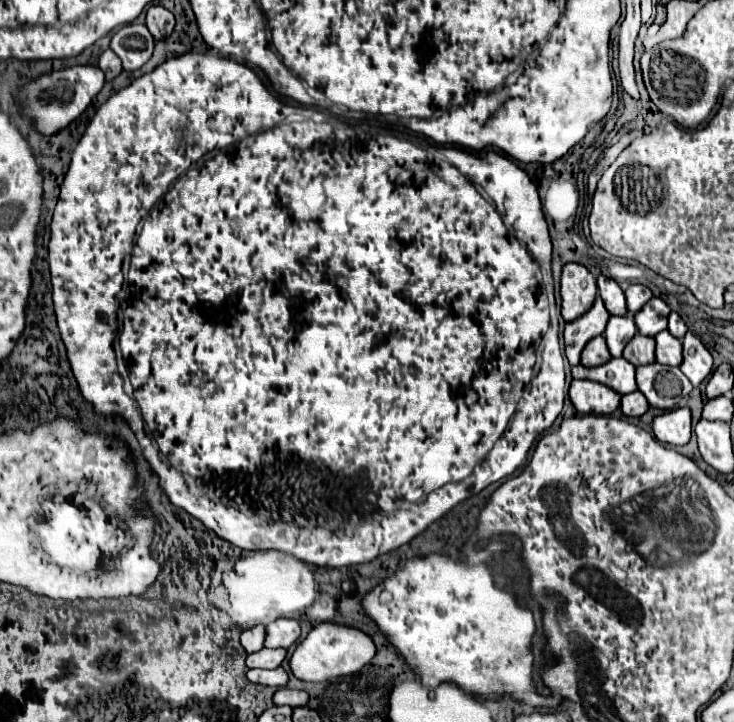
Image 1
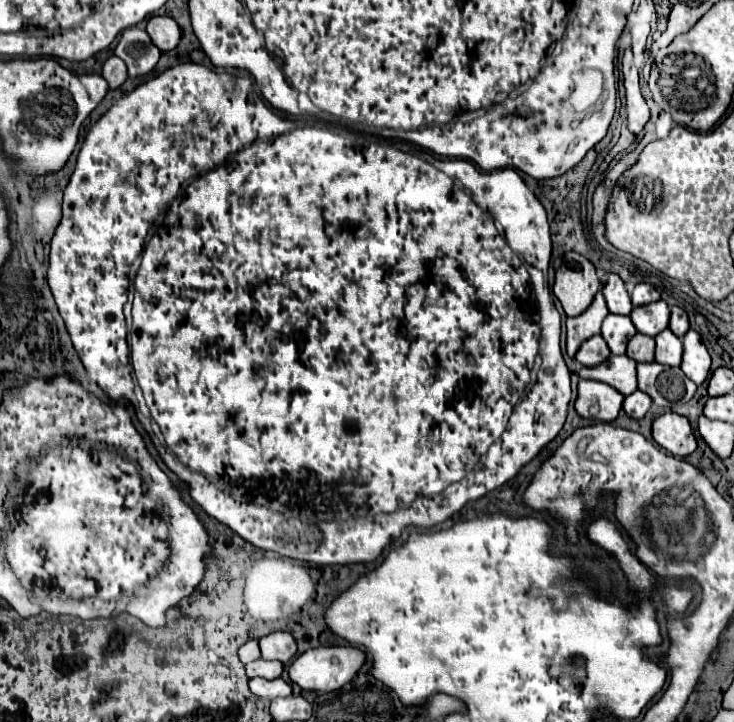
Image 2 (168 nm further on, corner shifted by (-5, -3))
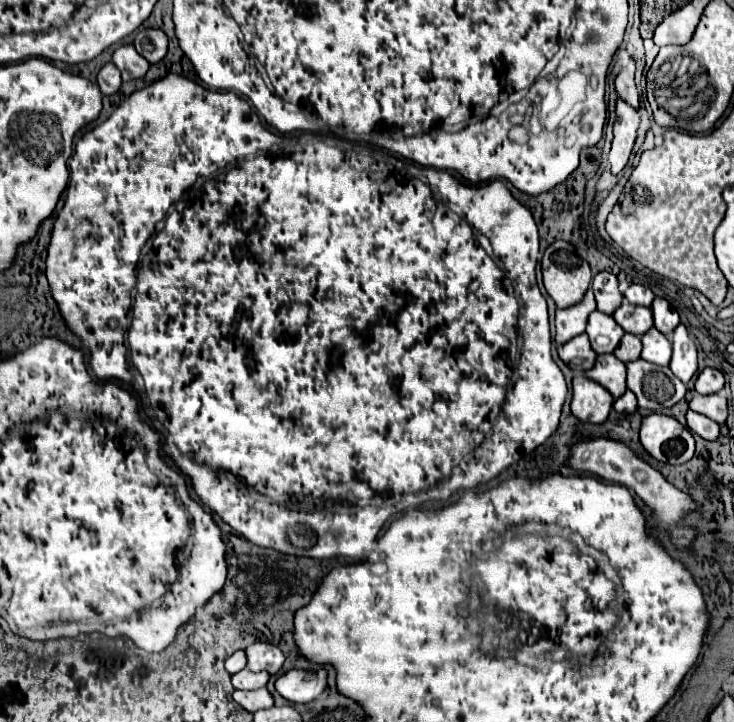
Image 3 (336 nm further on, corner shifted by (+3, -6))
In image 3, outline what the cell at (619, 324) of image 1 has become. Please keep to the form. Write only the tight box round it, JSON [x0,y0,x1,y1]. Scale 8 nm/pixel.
[587,310,623,354]

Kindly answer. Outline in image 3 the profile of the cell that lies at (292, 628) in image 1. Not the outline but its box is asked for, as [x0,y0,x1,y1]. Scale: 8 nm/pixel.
[247,642,285,674]

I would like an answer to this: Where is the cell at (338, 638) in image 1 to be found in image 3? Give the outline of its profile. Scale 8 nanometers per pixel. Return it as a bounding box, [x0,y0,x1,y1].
[275,668,327,704]

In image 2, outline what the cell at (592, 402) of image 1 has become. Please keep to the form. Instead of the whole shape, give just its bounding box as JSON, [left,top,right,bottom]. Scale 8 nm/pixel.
[575,381,623,421]

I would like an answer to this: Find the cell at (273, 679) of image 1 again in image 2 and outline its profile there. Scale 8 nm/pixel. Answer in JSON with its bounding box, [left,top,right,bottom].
[249,677,291,699]

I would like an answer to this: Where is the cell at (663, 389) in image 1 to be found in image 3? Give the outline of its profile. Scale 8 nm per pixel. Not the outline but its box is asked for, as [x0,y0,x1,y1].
[627,358,687,412]

